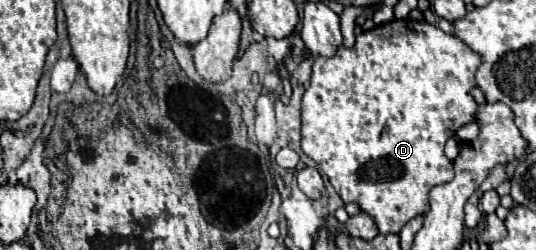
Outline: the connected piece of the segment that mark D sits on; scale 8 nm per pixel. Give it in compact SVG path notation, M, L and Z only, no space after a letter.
M392 20L388 24L376 26L376 28L368 30L368 32L362 32L360 36L356 36L356 44L352 48L340 46L338 52L332 58L318 56L314 60L312 84L304 92L302 114L300 114L300 120L302 120L302 150L304 150L304 154L310 156L318 164L318 170L322 170L328 176L330 184L336 188L336 192L340 194L340 198L344 200L344 204L358 202L360 208L374 218L374 222L376 222L376 226L378 226L378 230L382 234L396 234L396 232L400 232L402 226L410 218L414 218L416 214L424 214L426 210L430 210L430 190L434 186L446 184L446 182L450 182L454 178L454 168L452 168L452 162L444 154L444 144L446 144L446 140L450 136L456 134L456 130L460 126L470 124L472 120L476 120L478 104L474 102L470 90L476 86L474 72L476 72L478 64L480 64L480 58L478 58L476 52L472 52L458 38L444 34L438 26L432 26L428 22Z

